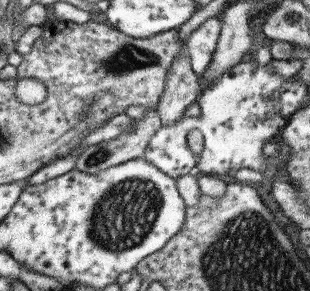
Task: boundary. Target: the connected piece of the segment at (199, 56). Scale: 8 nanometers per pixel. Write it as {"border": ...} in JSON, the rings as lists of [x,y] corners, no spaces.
{"border":[[[213,16],[203,22],[185,42],[185,52],[189,55],[191,68],[199,77],[213,60],[213,52],[222,29],[221,24],[221,17]]]}

